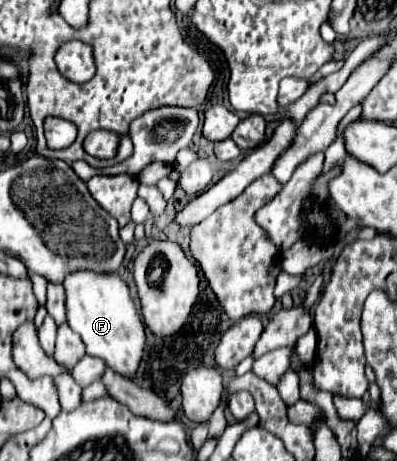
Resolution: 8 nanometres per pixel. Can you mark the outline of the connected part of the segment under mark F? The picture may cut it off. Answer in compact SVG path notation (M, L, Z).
M72 271L64 277L62 285L66 291L68 325L82 337L86 353L104 359L112 371L132 377L138 369L140 357L144 355L146 335L128 285L122 281L122 277L118 273Z

